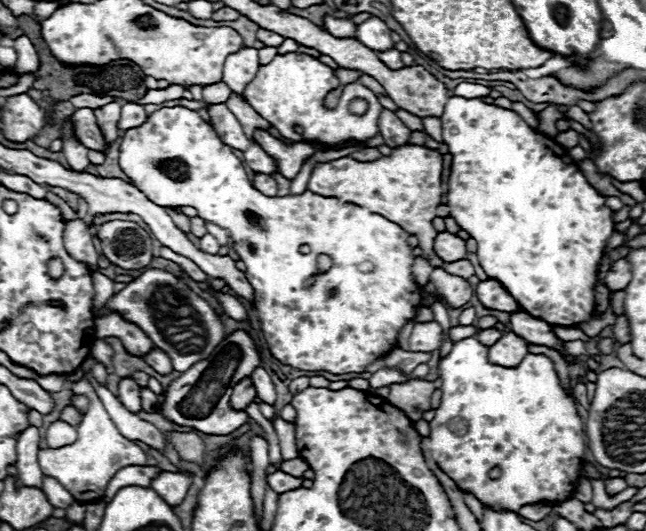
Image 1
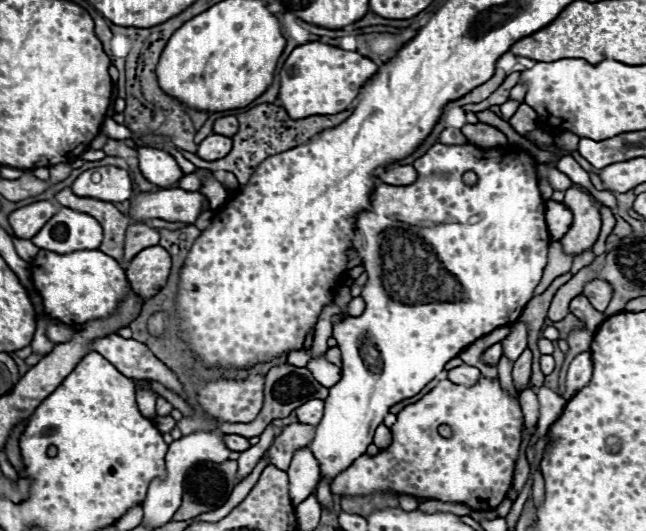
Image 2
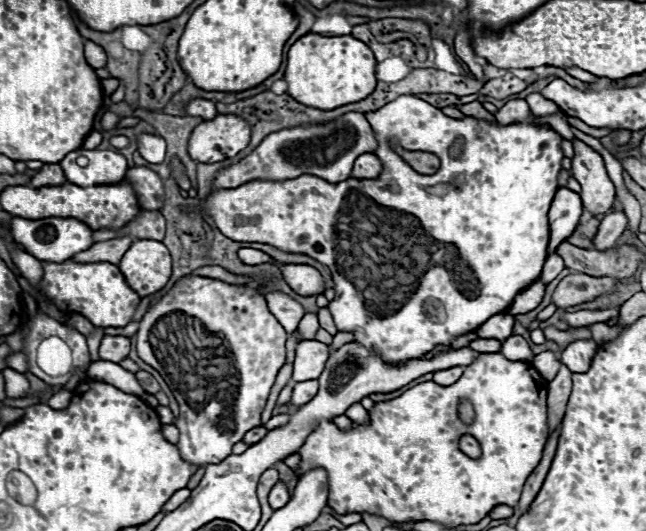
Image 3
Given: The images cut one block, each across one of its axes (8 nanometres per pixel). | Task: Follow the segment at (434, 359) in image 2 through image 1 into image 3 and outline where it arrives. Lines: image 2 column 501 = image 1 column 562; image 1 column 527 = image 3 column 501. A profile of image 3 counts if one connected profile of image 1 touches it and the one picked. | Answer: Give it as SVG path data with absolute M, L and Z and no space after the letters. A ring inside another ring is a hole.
M398 96L396 100L384 104L382 108L378 108L376 112L366 112L366 118L374 130L374 138L378 142L376 148L376 158L380 158L382 162L382 172L378 178L348 178L344 182L338 184L330 184L322 178L310 176L310 174L302 174L294 180L284 180L284 182L270 182L270 180L254 180L248 184L242 184L238 188L232 190L218 190L212 192L204 198L204 210L214 218L218 230L222 234L226 234L228 238L234 238L236 242L260 242L260 244L270 244L282 252L294 252L294 254L306 254L314 260L318 260L320 264L330 268L332 274L332 282L334 282L334 300L328 302L328 308L332 312L332 318L338 326L338 330L344 332L352 332L354 338L366 346L374 346L378 350L378 354L384 358L384 362L400 362L400 360L410 360L410 358L422 358L426 352L434 350L436 344L442 346L450 346L450 340L466 334L466 332L474 332L478 326L482 326L490 316L494 314L502 314L510 302L514 300L514 296L524 290L530 282L534 282L536 278L540 278L542 266L546 262L546 246L548 246L548 210L550 210L550 202L558 190L558 174L562 170L562 136L550 128L538 128L534 124L524 124L524 122L514 122L508 126L502 126L500 122L484 122L472 116L466 116L462 120L444 116L440 108L416 98L416 96ZM388 138L398 138L400 146L408 152L432 152L440 158L440 168L434 174L434 178L458 178L458 186L454 186L454 182L446 182L444 186L444 194L432 194L428 190L398 190L398 186L394 186L394 178L422 178L422 174L418 174L416 170L412 170L406 160L396 154L394 150L390 150L388 146ZM456 140L462 140L462 152L460 156L452 158L450 156L450 148L454 146Z

